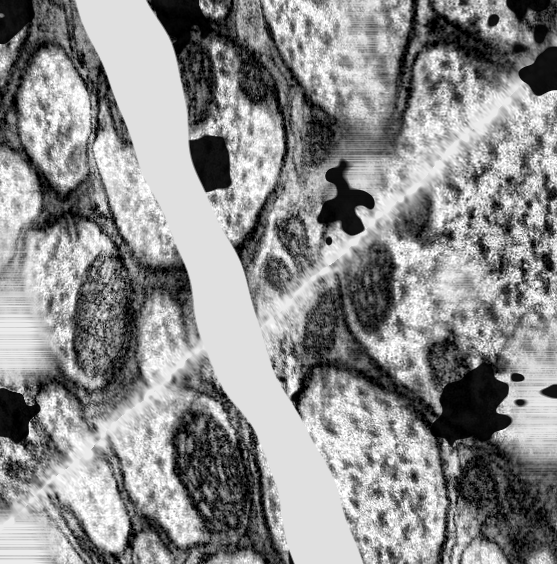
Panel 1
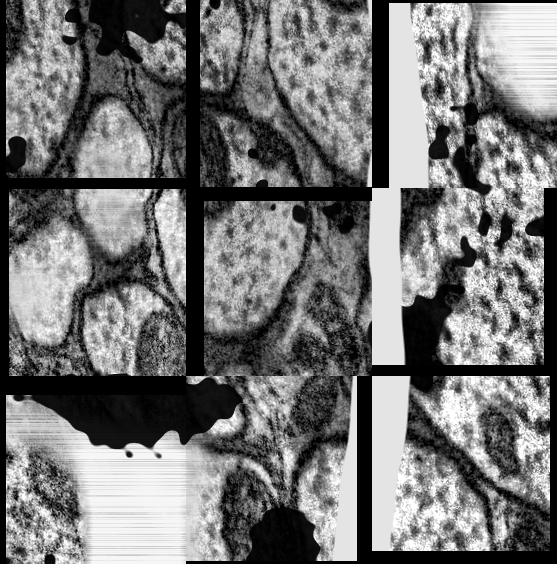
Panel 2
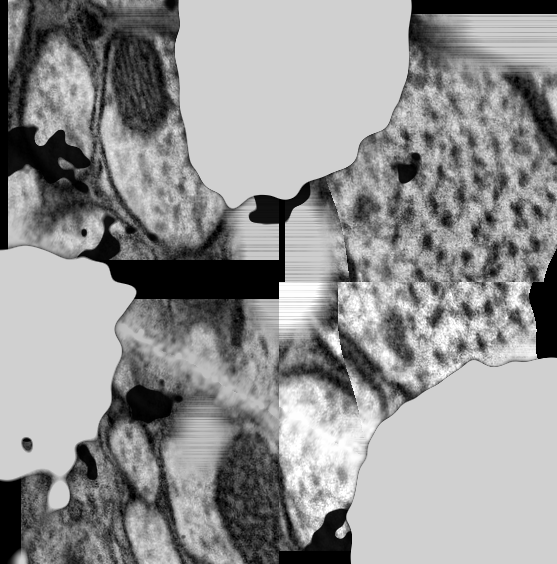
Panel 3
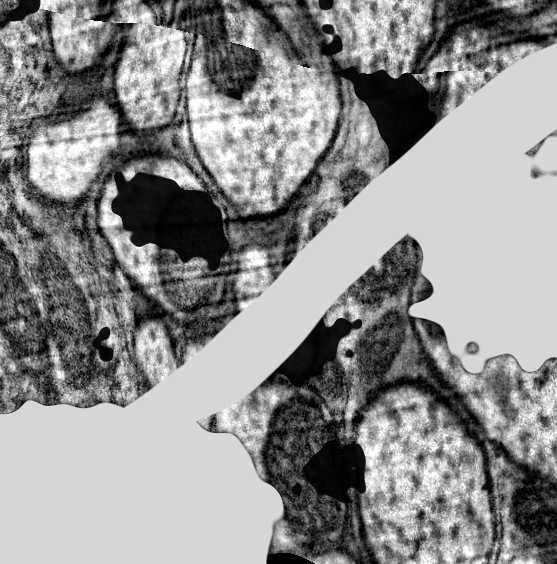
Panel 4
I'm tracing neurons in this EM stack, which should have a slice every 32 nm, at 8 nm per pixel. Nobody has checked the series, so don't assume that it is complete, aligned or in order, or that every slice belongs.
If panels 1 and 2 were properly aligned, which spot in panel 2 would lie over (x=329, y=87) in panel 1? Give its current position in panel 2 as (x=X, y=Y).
(x=354, y=145)

